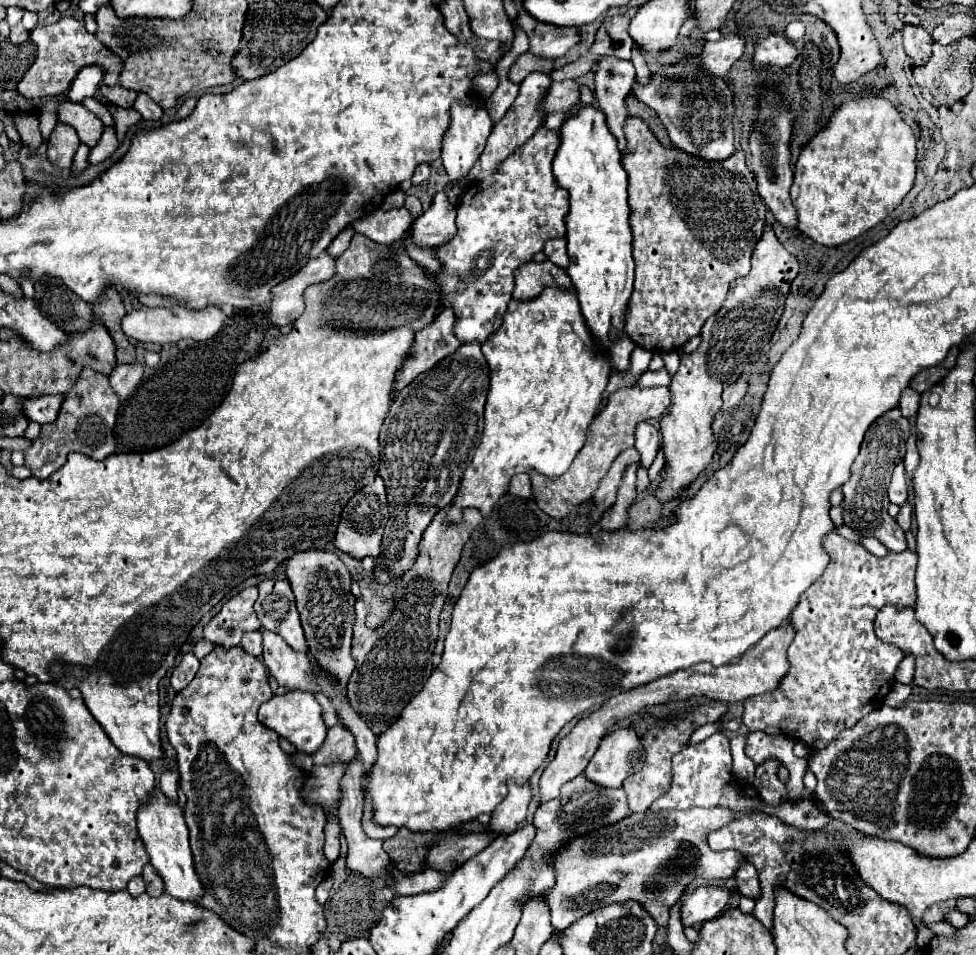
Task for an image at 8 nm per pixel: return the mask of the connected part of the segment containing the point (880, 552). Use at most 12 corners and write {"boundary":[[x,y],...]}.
{"boundary":[[862,539],[862,545],[868,553],[876,557],[888,555],[880,541]]}

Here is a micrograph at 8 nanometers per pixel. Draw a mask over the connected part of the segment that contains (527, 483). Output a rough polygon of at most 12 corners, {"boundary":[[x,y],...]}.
{"boundary":[[518,475],[508,489],[512,495],[534,499],[528,475]]}

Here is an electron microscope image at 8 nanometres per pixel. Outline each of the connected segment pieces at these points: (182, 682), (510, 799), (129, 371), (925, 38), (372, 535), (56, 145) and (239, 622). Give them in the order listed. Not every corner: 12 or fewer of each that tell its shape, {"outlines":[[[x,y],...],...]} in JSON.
{"outlines":[[[184,655],[170,675],[176,693],[194,679],[200,661]],[[508,783],[508,797],[494,809],[490,829],[510,833],[526,819],[530,783]],[[140,363],[116,365],[110,387],[124,401],[142,379]],[[904,27],[904,51],[914,67],[932,55],[932,37],[920,27]],[[382,477],[344,507],[334,547],[380,555],[388,523]],[[56,125],[46,151],[56,169],[72,165],[78,143],[74,127]],[[256,587],[224,603],[204,627],[212,645],[238,647],[246,631],[258,631]]]}

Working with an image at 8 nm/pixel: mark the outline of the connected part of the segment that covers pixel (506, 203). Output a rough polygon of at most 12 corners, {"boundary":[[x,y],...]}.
{"boundary":[[538,129],[458,205],[436,247],[462,343],[486,341],[514,271],[564,237],[552,175]]}

